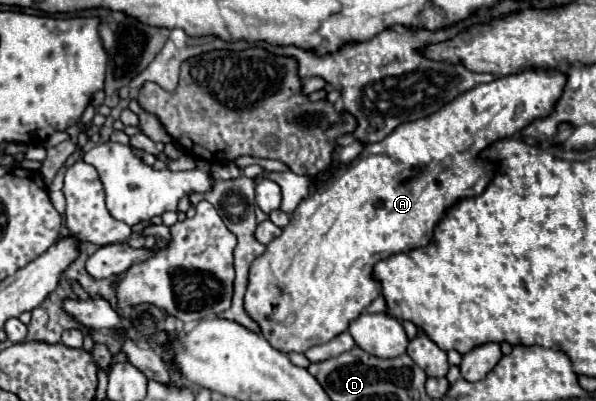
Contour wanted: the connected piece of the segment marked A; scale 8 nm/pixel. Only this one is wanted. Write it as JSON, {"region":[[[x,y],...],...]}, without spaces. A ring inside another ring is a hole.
{"region":[[[524,69],[496,77],[490,83],[480,83],[460,93],[424,119],[398,125],[382,141],[366,145],[354,161],[340,165],[326,183],[298,205],[282,235],[272,239],[250,267],[244,305],[268,343],[282,353],[304,353],[312,345],[322,345],[344,333],[350,319],[358,317],[382,293],[380,281],[374,277],[374,265],[394,253],[410,253],[416,247],[426,247],[446,209],[460,199],[480,195],[494,177],[496,163],[482,159],[480,153],[496,141],[516,135],[532,121],[552,115],[566,81],[568,75],[558,69]]]}

